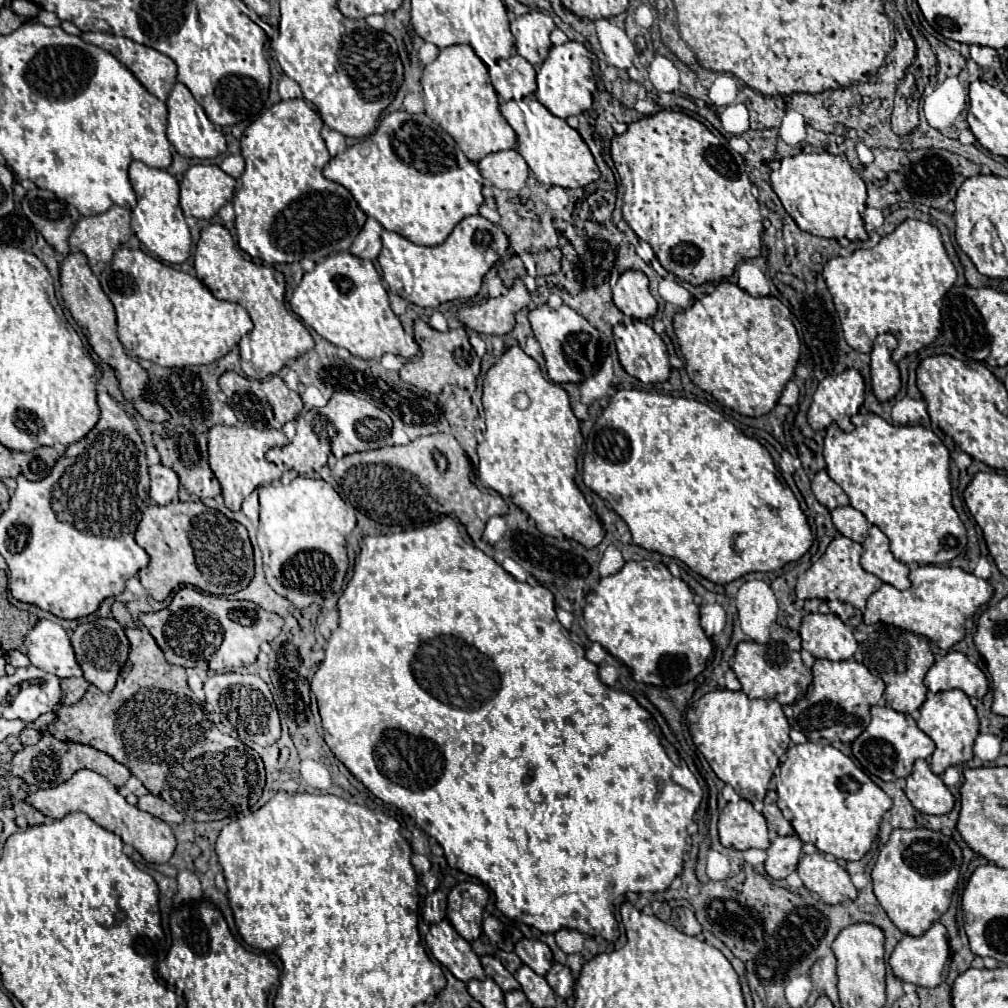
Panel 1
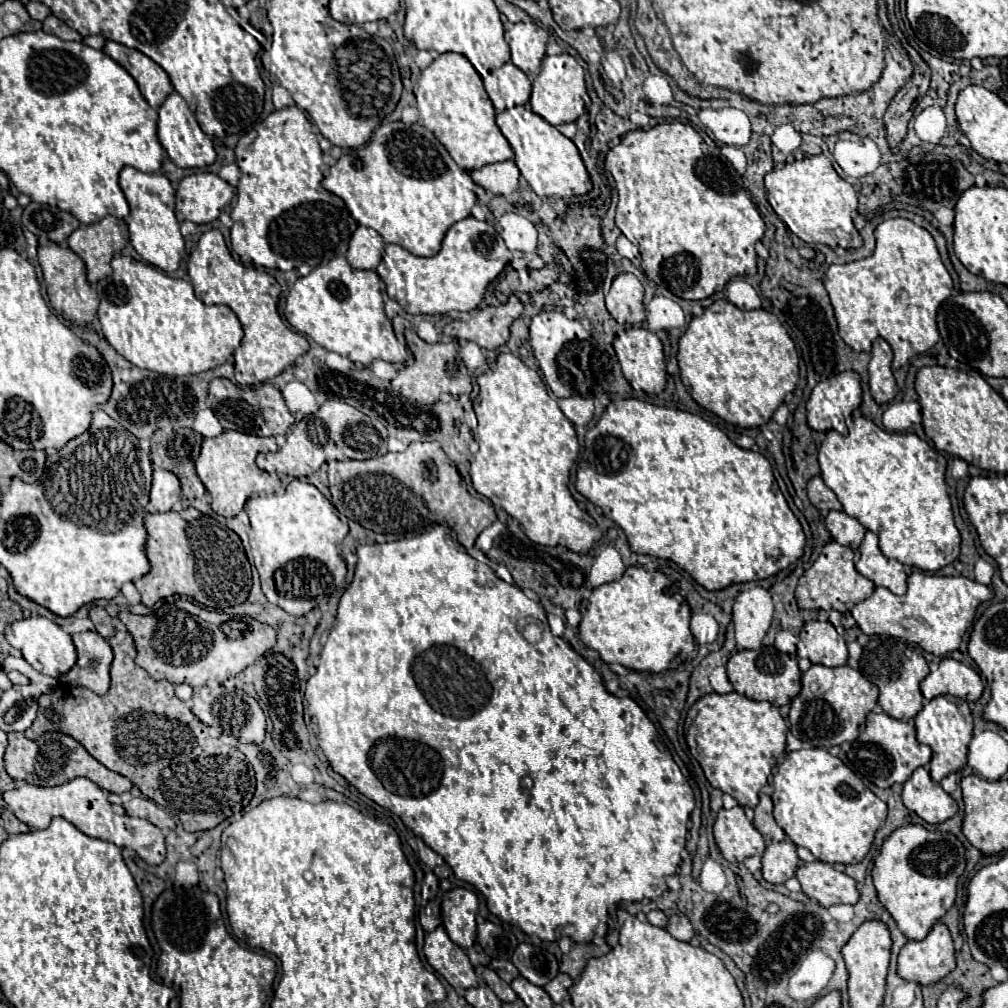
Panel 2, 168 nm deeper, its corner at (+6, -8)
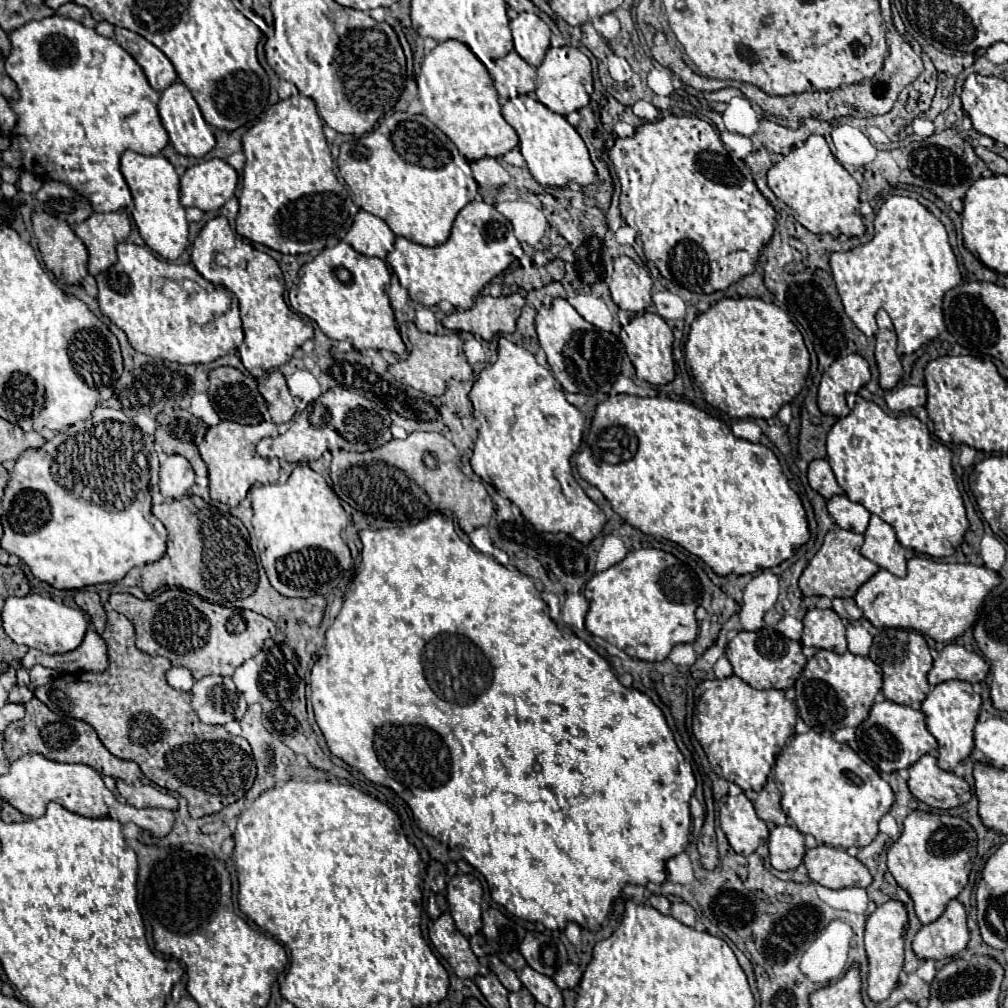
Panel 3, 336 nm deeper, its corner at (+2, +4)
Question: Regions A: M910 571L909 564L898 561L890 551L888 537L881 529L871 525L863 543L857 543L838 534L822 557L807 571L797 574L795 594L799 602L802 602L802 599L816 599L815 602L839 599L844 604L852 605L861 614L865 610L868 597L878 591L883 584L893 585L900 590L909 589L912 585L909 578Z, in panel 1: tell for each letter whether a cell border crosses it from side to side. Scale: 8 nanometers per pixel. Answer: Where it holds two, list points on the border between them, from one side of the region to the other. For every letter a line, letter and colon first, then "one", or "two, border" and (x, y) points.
A: two, border (861, 543), (863, 550), (859, 557), (859, 564), (883, 583)

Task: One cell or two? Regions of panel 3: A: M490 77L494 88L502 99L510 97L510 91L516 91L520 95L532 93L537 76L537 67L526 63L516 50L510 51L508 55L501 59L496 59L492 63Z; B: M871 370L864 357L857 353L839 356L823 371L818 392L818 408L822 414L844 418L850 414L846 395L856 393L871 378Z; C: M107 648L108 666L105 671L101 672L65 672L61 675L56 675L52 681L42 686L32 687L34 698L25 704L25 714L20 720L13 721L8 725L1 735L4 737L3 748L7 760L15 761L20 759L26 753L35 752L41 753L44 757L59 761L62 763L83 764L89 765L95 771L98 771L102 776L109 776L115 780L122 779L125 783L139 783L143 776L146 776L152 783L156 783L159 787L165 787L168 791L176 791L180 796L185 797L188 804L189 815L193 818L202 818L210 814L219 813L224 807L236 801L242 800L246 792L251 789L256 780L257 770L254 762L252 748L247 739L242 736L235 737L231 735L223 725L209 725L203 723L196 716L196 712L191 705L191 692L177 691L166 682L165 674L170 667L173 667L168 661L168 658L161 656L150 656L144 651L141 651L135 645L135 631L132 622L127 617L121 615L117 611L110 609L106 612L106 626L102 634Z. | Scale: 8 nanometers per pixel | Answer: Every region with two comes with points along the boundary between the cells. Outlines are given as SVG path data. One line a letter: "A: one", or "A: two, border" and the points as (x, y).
A: one
B: one
C: two, border (34, 696), (57, 713), (87, 722), (115, 756), (133, 760), (143, 775)

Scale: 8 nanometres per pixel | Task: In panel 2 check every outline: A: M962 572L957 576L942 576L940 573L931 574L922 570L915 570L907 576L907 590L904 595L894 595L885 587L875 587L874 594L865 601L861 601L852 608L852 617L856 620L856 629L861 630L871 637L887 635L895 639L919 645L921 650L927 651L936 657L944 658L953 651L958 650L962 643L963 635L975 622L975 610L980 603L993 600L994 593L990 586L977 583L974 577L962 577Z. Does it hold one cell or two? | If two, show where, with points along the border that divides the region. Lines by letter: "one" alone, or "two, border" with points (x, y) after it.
A: one

